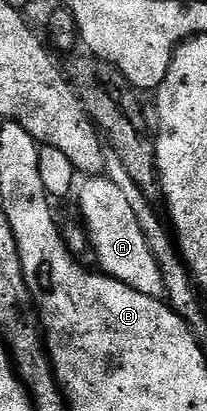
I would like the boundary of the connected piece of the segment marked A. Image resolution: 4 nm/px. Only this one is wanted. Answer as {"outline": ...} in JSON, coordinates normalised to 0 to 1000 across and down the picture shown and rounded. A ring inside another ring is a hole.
{"outline":[[[440,428],[406,443],[420,445],[372,462],[382,511],[401,518],[391,540],[415,557],[435,606],[449,618],[459,608],[459,628],[478,635],[473,655],[531,676],[585,681],[585,691],[623,691],[623,701],[662,701],[662,710],[700,710],[700,720],[783,727],[797,681],[778,676],[778,652],[758,652],[758,633],[739,633],[739,613],[720,613],[720,594],[700,594],[700,564],[681,564],[681,545],[662,545],[662,526],[643,526],[643,504],[623,487],[604,487],[585,457],[565,457],[565,448],[512,428]]]}

